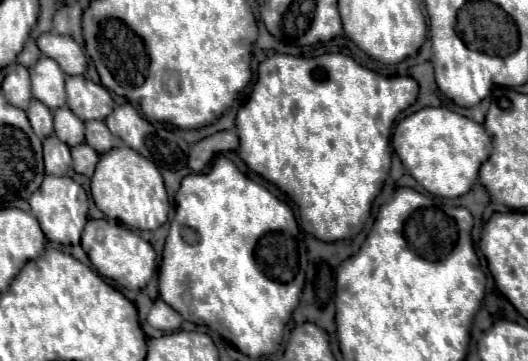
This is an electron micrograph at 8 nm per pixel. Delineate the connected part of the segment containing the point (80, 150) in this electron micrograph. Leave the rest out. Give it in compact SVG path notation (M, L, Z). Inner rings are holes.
M80 144L70 148L72 150L72 164L74 164L74 172L84 174L84 176L92 176L94 168L98 164L98 154L96 150L92 150L88 144Z

